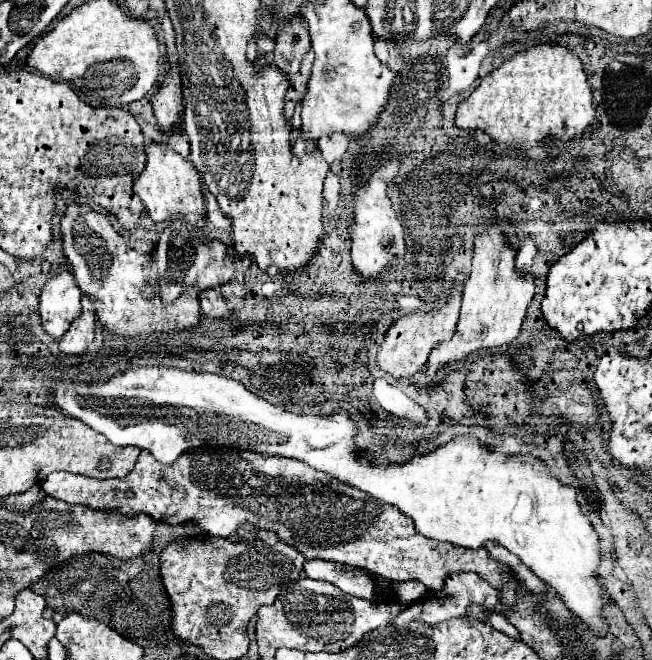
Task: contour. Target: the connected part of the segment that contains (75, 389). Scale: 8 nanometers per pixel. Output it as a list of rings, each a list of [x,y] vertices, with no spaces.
[[[143,366],[119,372],[109,380],[73,382],[47,378],[43,368],[31,370],[39,382],[47,384],[47,398],[53,408],[59,408],[63,414],[85,422],[115,446],[131,444],[141,450],[149,450],[161,464],[173,464],[181,452],[199,446],[239,448],[263,456],[293,458],[327,472],[341,482],[349,482],[349,486],[365,490],[369,496],[381,502],[397,506],[401,514],[413,520],[415,530],[427,538],[465,548],[481,548],[483,542],[497,540],[509,552],[519,556],[521,562],[531,568],[563,600],[567,610],[571,610],[575,618],[579,618],[597,638],[603,638],[609,630],[603,610],[611,598],[601,584],[601,578],[597,576],[597,568],[603,556],[599,544],[601,538],[595,532],[591,520],[583,514],[577,502],[577,490],[551,476],[549,466],[541,458],[501,454],[479,442],[475,436],[455,436],[433,452],[409,456],[407,462],[373,462],[369,452],[361,454],[353,444],[359,426],[351,412],[337,408],[329,414],[293,414],[279,404],[271,404],[259,398],[239,380],[227,378],[223,374],[187,372],[169,366]]]

